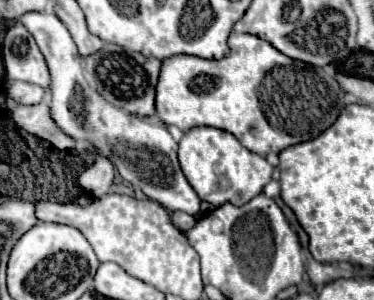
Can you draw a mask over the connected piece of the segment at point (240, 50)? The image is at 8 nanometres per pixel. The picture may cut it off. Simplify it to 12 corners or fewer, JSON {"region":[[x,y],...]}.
{"region":[[232,32],[222,60],[162,60],[156,114],[256,154],[344,108],[326,72]]}

